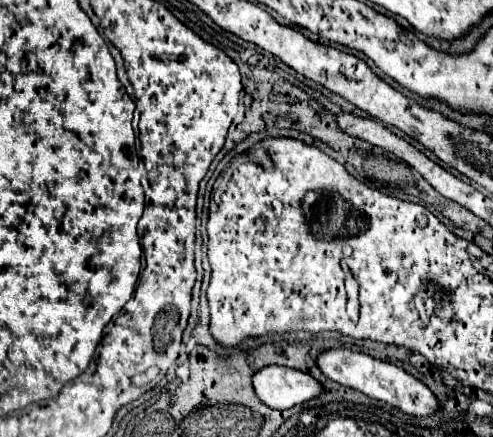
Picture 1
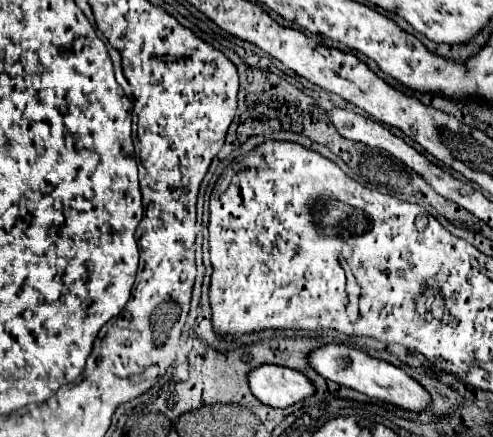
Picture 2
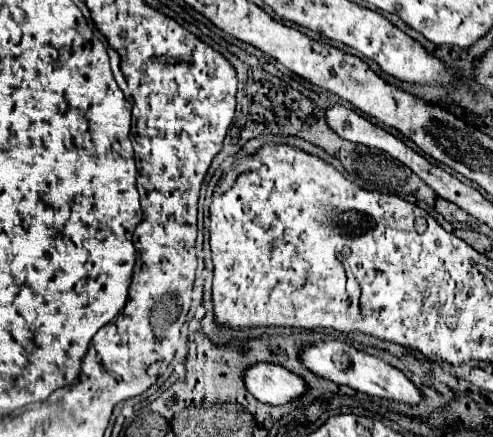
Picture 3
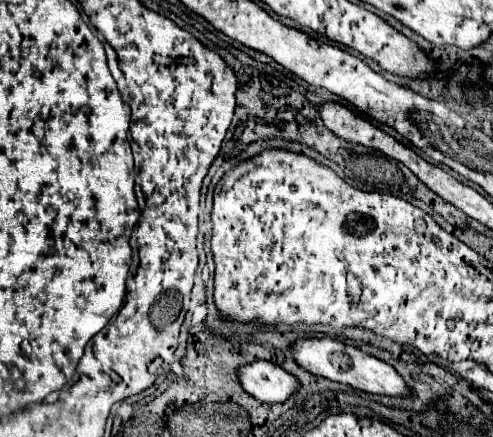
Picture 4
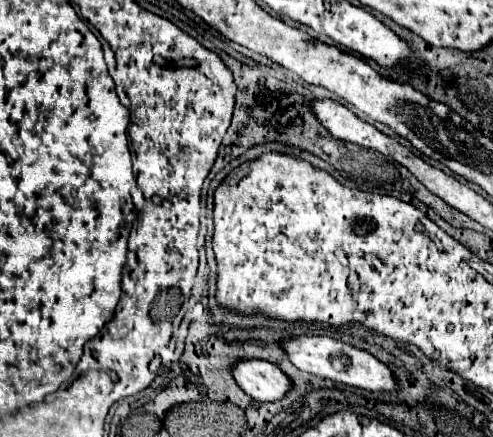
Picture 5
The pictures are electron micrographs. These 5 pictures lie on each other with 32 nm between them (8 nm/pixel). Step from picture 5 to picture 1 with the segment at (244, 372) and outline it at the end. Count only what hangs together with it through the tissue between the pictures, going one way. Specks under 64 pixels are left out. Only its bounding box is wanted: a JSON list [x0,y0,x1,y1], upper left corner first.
[252,366,324,410]

